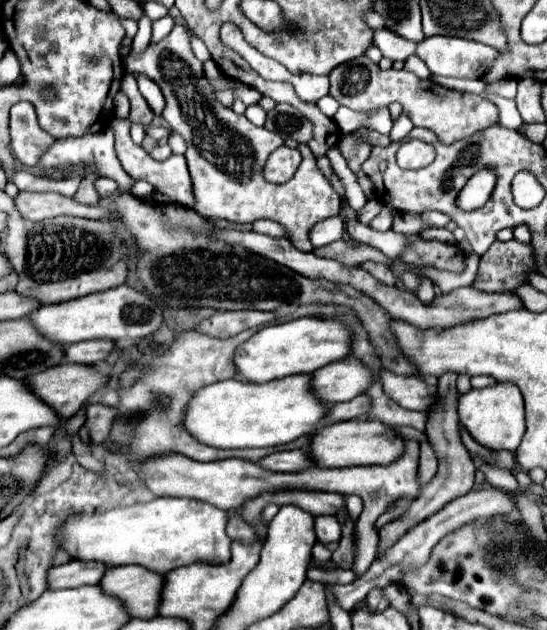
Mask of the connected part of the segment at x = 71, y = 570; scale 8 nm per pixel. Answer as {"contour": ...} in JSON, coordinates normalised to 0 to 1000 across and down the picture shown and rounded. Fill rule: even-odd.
{"contour":[[[133,889],[115,898],[101,898],[86,908],[86,933],[112,937],[112,933],[144,933],[159,927],[181,927],[192,905],[196,898],[185,892]]]}

